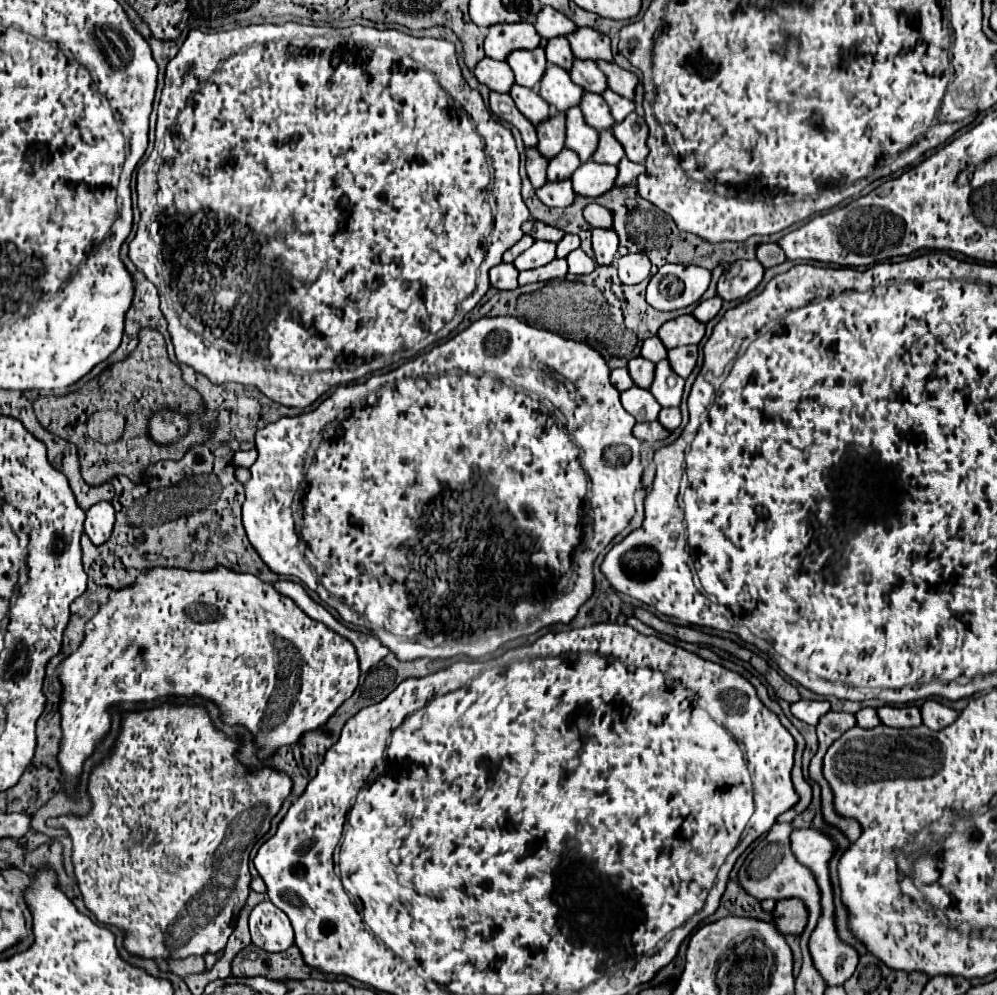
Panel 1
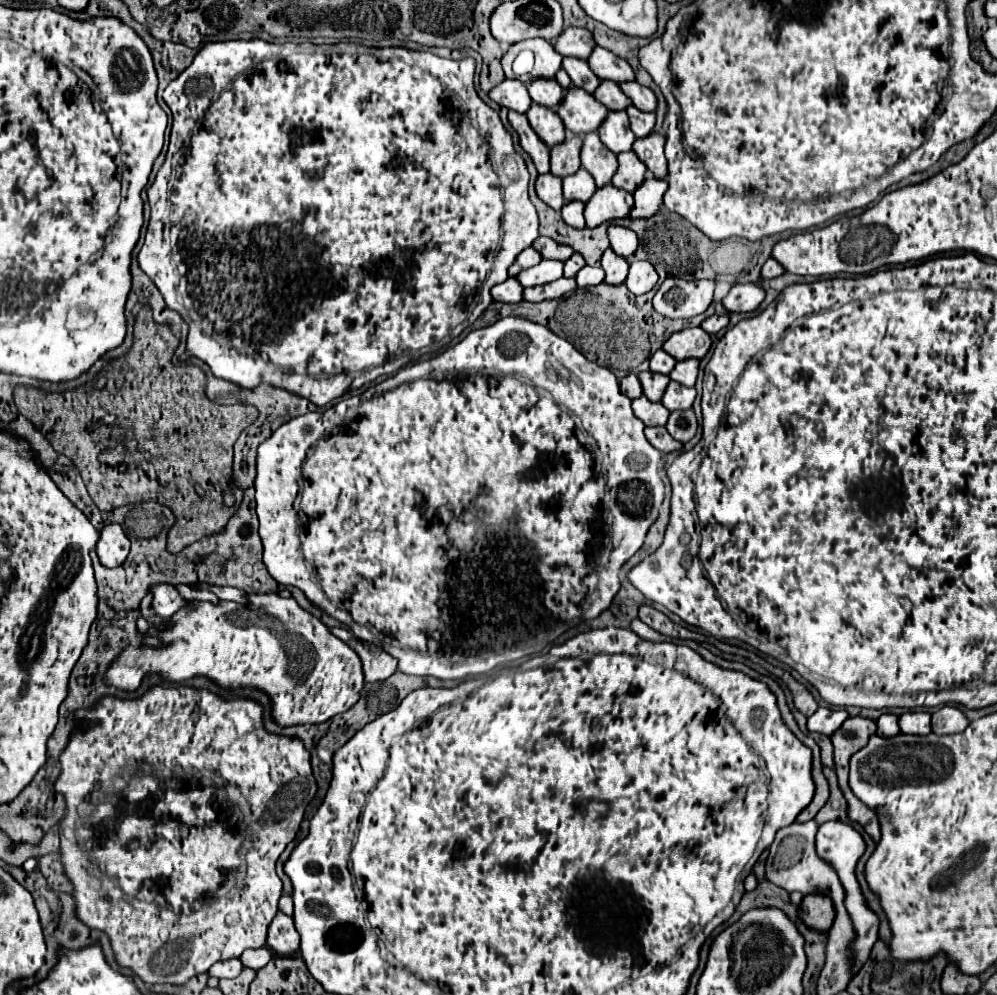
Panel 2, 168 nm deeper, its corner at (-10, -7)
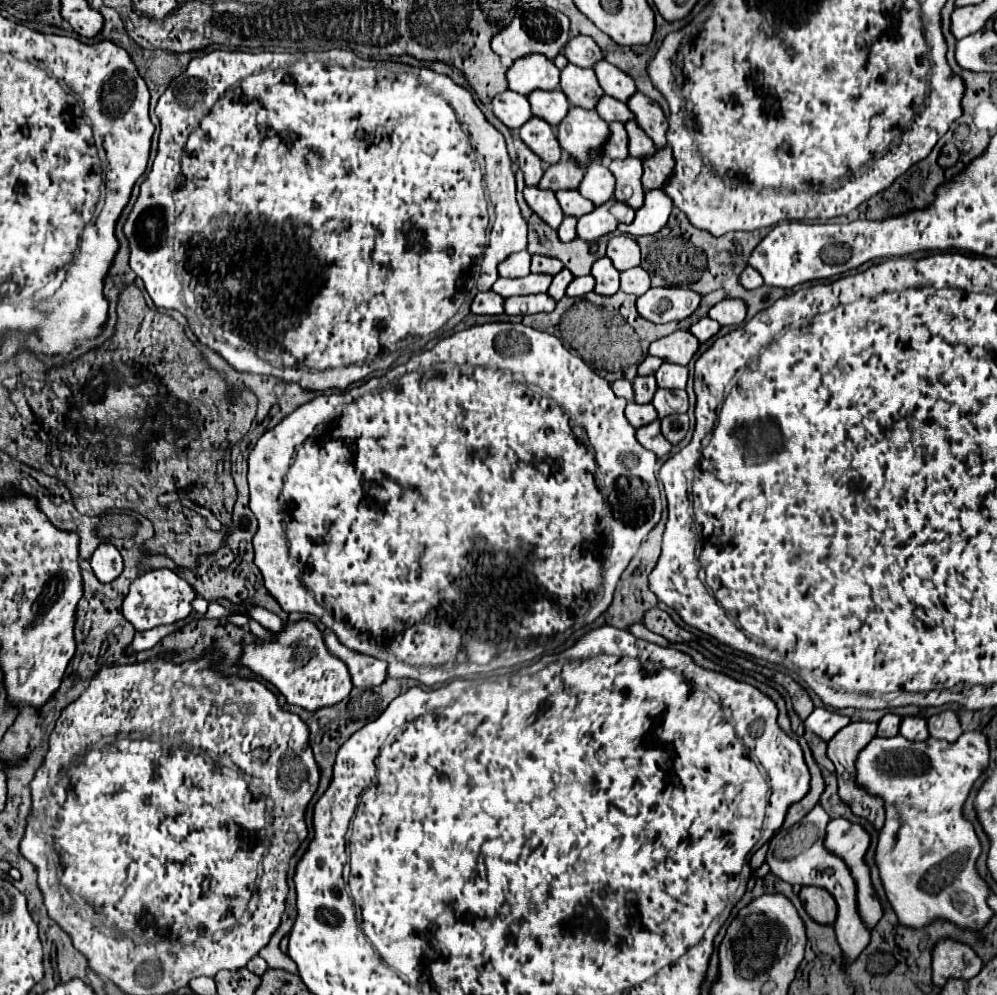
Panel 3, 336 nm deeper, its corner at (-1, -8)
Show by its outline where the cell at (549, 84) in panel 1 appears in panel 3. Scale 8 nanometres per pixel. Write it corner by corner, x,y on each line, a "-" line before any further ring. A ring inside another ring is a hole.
571,106
563,122
557,126
557,140
561,148
569,156
577,158
583,168
587,166
589,158
587,152
593,148
599,150
607,134
609,134
607,122
603,122
595,110
585,110
579,106

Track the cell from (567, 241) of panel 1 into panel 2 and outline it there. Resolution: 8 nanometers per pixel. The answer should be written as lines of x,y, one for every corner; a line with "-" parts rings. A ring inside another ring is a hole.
574,253
566,263
564,263
564,277
576,277
576,273
586,265
584,257

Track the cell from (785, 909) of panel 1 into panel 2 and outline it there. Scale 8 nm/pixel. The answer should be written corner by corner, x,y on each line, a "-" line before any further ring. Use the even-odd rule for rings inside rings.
812,893
812,895
806,895
800,903
800,917
812,929
828,931
832,927
834,915
836,915
836,911
834,911
832,899
828,895

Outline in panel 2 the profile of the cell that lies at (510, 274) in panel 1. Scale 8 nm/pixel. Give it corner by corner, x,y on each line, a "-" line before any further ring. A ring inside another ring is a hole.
508,277
504,283
494,285
490,289
492,299
498,303
518,303
522,301
522,287
518,285
518,281
514,277

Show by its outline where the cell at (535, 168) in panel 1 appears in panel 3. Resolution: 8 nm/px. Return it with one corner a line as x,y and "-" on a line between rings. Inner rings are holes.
527,186
523,190
525,202
529,204
529,208
539,214
549,226
553,226
555,230
559,228
559,222
563,220
563,210
555,198
555,192
551,190
539,190
539,186

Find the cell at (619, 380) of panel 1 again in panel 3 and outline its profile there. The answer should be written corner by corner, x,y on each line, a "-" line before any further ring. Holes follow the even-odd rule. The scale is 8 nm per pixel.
615,380
613,384
611,384
611,388
613,388
613,392
617,394
617,396
621,396
621,398
625,398
625,400
633,400
633,386
631,386
631,382
629,380

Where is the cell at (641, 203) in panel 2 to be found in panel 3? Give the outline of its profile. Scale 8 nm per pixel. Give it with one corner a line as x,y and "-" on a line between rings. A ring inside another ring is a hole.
647,190
643,206
635,212
635,220
631,224
621,224
619,232
631,236
655,234
667,224
671,208
671,200
661,190

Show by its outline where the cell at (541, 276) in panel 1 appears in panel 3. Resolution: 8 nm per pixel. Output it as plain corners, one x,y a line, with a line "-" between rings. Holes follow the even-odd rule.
531,294
531,296
511,296
505,300
507,314
537,314
551,312
555,300
549,294

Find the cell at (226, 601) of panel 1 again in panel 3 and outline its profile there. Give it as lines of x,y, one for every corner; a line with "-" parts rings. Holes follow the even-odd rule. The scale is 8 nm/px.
309,620
285,622
283,630
269,632
267,640
241,640
241,656
233,668
249,668
253,674
271,682
287,704
301,706
309,712
335,706
347,698
353,688
347,666
329,654
323,634

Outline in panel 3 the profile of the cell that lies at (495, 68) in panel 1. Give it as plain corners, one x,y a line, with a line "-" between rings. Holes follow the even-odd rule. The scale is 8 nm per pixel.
505,90
501,94
497,94
491,102
493,106
493,114
507,126
517,130
519,126
523,126
523,122
527,122
527,118
531,118
531,108
527,102
527,96
523,94
515,94
513,90

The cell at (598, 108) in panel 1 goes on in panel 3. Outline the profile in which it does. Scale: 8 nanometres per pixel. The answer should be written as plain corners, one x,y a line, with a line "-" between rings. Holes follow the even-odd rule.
621,122
609,124
609,136
603,144
603,156
607,162
615,158
627,158
629,156
629,138
625,132
625,126

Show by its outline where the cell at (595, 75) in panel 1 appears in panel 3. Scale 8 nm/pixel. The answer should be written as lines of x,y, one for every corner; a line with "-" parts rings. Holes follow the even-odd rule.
603,94
597,102
597,108
599,116
605,120
605,122
613,122
613,120
619,120
619,122
627,122
627,120
633,120
633,114
629,110
629,106
625,106
625,102
619,102
615,98
607,98
607,94

